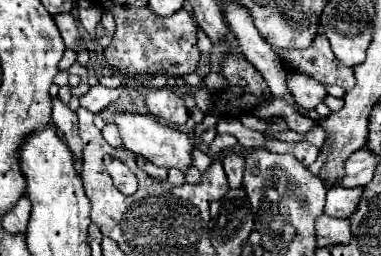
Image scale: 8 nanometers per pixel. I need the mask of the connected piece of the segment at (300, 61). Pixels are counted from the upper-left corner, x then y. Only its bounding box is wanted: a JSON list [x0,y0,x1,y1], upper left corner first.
[274,33,356,91]

